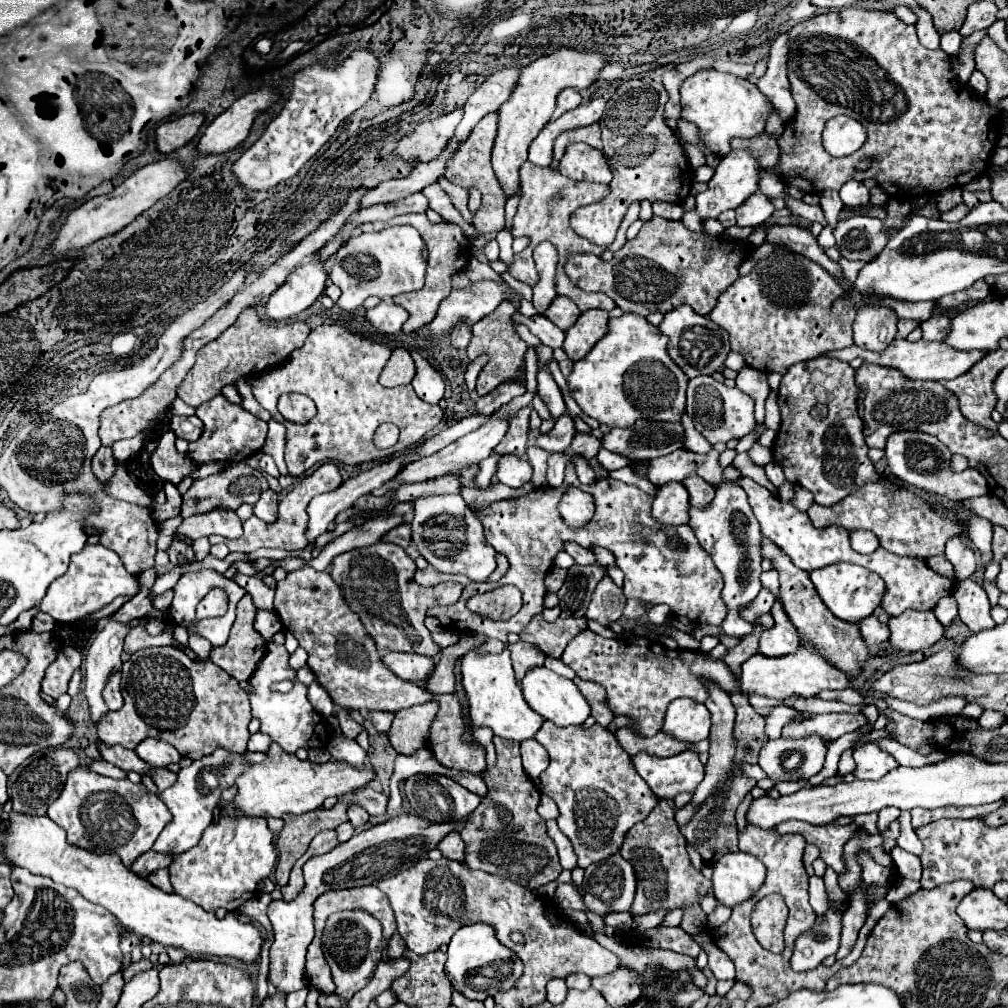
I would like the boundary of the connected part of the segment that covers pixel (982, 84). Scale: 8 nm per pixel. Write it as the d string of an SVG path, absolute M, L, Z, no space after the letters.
M976 69L968 81L968 87L976 93L976 95L984 95L986 93L986 77Z

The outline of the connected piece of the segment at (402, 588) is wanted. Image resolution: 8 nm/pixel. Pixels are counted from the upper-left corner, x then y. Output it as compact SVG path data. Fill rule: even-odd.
M378 541L370 547L338 555L332 561L330 575L340 585L350 609L360 615L362 625L372 635L378 649L436 657L440 653L440 647L432 641L430 631L424 625L426 609L434 605L434 599L436 605L458 603L464 585L445 582L434 587L418 587L418 583L414 581L414 573L416 565L400 545ZM432 593L436 593L434 599Z

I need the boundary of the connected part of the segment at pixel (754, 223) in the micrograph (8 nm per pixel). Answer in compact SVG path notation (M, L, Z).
M754 193L742 207L736 209L736 225L738 227L758 227L774 213L774 205L766 195Z

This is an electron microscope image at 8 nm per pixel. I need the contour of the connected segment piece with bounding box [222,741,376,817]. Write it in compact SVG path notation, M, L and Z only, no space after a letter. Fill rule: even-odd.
M270 743L266 751L266 759L258 765L248 767L238 779L238 795L232 803L224 803L222 809L234 813L236 809L242 809L246 815L272 815L272 817L282 817L284 813L294 813L302 815L308 811L314 811L322 807L324 799L328 797L340 797L350 791L366 787L372 779L376 777L374 769L364 767L356 769L354 765L346 761L328 761L322 765L314 765L310 761L300 761L294 755L288 755L278 747L278 743Z

